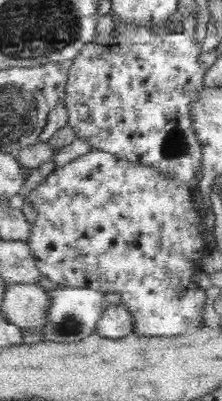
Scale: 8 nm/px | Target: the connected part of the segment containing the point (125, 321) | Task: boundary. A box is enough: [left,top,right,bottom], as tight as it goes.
[97,303,135,338]

